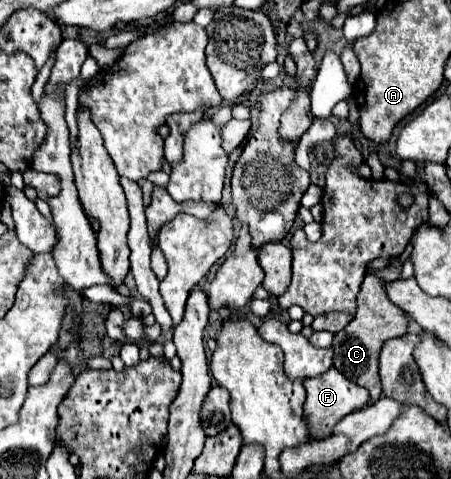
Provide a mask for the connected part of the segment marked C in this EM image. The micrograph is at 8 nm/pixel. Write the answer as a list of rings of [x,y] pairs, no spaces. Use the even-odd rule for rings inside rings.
[[[373,274],[365,276],[365,280],[361,284],[361,292],[357,296],[357,312],[355,312],[353,320],[339,334],[335,334],[335,340],[333,340],[335,368],[345,378],[349,378],[355,384],[369,390],[369,396],[371,396],[369,404],[377,402],[381,396],[381,380],[377,374],[377,364],[379,364],[379,352],[381,352],[383,342],[389,338],[403,336],[409,326],[409,318],[405,316],[403,310],[399,310],[397,306],[393,306],[393,302],[389,302],[383,286],[385,286],[385,282],[379,280],[377,276],[373,276]]]

